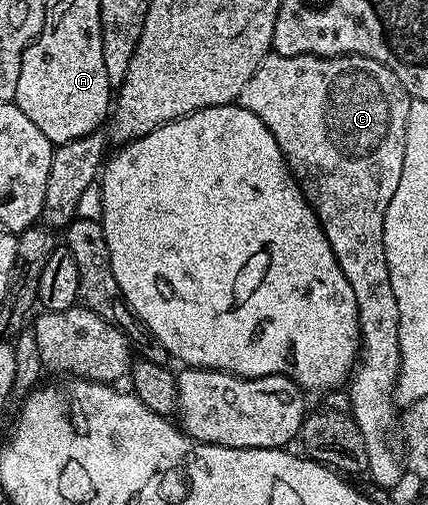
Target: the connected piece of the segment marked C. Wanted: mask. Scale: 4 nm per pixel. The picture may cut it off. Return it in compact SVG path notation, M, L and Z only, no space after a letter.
M269 54L262 58L258 70L254 70L254 74L250 74L250 82L246 82L246 86L242 86L242 94L238 101L241 108L250 110L250 114L262 118L266 130L270 130L270 134L274 134L274 142L278 142L278 150L282 150L284 161L288 164L288 169L292 171L293 178L299 182L300 188L304 191L304 197L312 205L312 209L316 211L322 230L334 250L334 258L338 262L338 266L342 266L342 274L346 274L346 282L350 282L350 290L354 290L354 302L357 303L358 318L360 319L360 355L346 384L349 404L347 407L350 409L350 415L354 418L358 430L362 430L362 438L366 442L367 475L372 476L373 482L380 488L394 487L400 480L400 468L402 472L401 457L398 455L397 449L395 452L391 442L388 441L388 427L391 424L393 427L398 420L398 405L392 399L392 391L396 389L396 379L400 373L400 351L398 350L398 302L394 302L394 286L390 286L390 270L386 266L386 250L382 242L382 230L386 218L386 206L390 206L390 198L394 198L394 190L398 190L398 181L402 179L406 122L412 101L412 97L404 89L402 82L398 82L398 74L394 74L392 67L380 60L365 56L278 56L275 54Z

